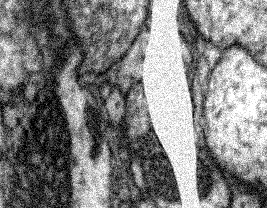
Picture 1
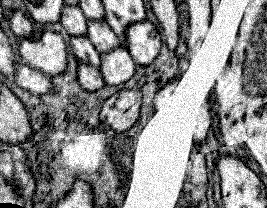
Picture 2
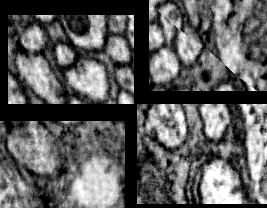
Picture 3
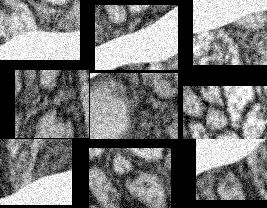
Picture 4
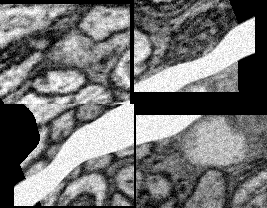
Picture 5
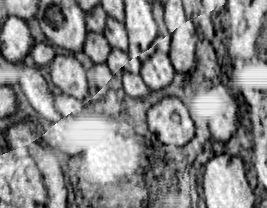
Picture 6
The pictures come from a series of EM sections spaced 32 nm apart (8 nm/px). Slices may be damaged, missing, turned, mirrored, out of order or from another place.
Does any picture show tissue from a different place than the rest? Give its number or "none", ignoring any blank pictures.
1

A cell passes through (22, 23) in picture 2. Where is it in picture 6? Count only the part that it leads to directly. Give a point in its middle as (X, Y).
(41, 54)

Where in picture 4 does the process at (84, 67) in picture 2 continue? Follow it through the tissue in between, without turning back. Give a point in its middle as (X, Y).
(116, 13)

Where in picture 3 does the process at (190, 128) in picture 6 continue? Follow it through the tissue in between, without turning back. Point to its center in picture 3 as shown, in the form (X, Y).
(165, 122)

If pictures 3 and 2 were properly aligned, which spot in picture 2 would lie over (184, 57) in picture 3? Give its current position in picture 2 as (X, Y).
(141, 62)

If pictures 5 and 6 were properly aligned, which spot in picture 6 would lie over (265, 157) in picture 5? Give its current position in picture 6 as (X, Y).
(77, 194)

